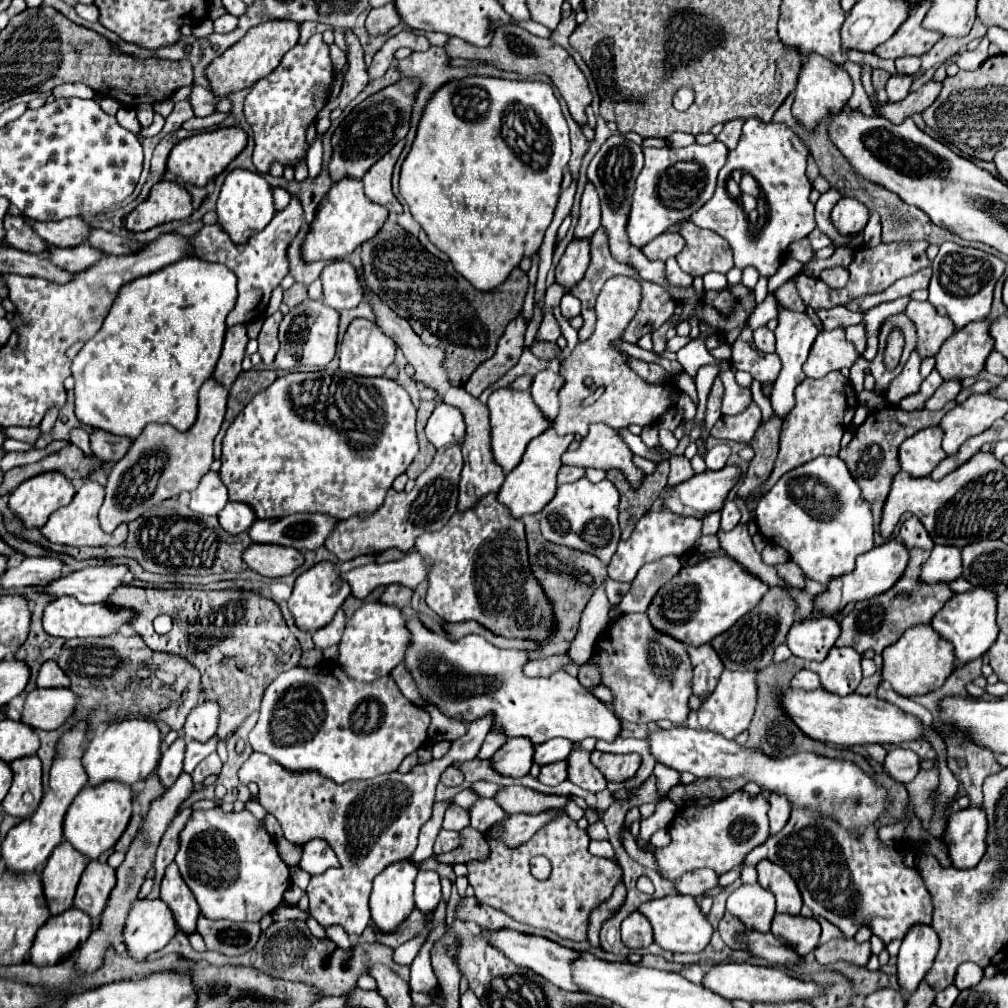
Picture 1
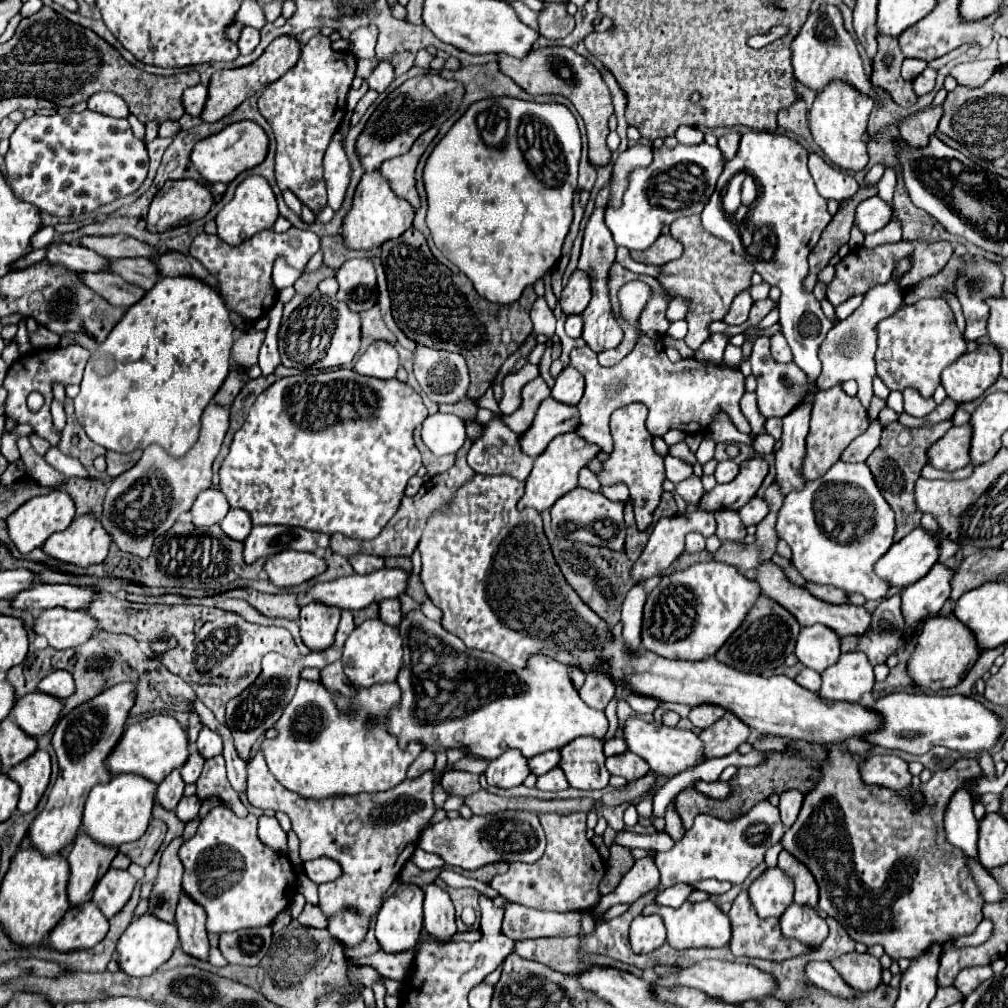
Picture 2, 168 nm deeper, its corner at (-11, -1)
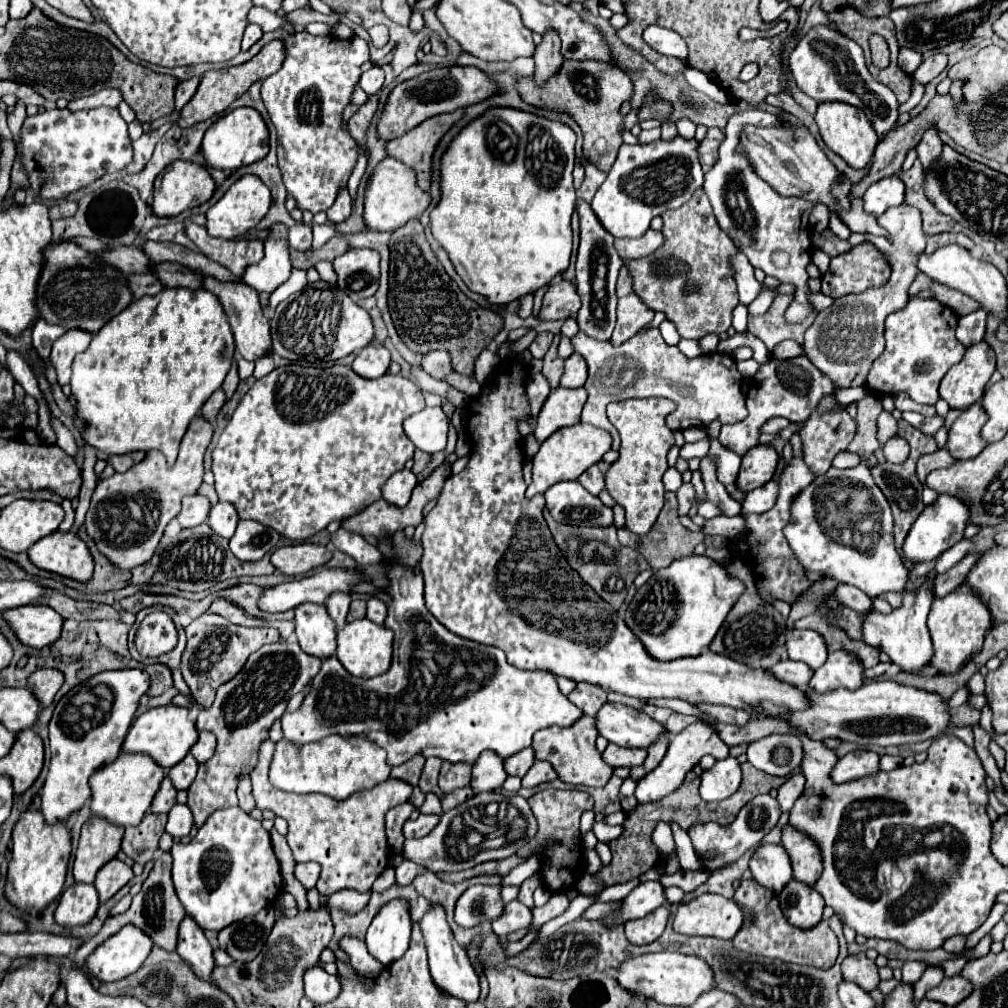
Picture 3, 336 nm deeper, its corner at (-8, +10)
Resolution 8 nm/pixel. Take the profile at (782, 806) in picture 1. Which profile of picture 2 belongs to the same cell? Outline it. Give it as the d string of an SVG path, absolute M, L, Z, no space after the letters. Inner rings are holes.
M787 790L781 794L781 804L779 804L779 810L781 810L781 820L783 824L789 828L797 816L799 816L799 810L801 810L801 804L803 804L803 794L799 790Z

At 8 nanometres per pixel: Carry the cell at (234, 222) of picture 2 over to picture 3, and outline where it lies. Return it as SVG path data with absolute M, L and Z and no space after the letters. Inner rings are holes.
M244 175L240 177L226 193L224 197L212 205L206 213L206 229L212 237L220 237L220 239L234 239L238 235L248 233L250 229L254 229L258 225L258 221L268 213L272 205L272 197L270 197L270 189L262 183L262 179L254 177L254 175Z

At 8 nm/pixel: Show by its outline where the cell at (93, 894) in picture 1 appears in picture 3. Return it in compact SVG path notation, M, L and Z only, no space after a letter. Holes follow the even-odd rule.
M120 859L108 861L98 871L96 881L94 881L98 895L100 895L100 901L108 901L112 895L116 895L132 877L134 877L134 873L126 863L122 863Z

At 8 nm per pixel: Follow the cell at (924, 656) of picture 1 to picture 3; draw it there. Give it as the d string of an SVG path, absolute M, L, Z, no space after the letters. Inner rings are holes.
M960 585L954 593L934 601L928 615L928 629L934 645L930 665L936 667L938 673L952 675L958 673L966 661L970 661L970 657L982 649L984 635L990 629L990 613L986 613L986 609L982 609L982 605L978 605L978 601L966 593L966 585Z

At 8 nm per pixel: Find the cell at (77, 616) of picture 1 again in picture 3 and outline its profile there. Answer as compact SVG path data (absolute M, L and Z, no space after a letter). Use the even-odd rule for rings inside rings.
M24 605L4 611L4 617L18 639L36 649L52 645L60 637L64 625L62 615L54 613L54 609L48 605Z

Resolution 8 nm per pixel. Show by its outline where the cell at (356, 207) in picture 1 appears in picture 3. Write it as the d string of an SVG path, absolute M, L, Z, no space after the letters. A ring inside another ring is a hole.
M386 157L376 165L368 181L362 217L370 231L396 231L398 227L406 225L410 219L420 217L428 207L428 203L430 203L430 195L418 189L414 181L414 173L410 173L410 169L406 169L400 161Z

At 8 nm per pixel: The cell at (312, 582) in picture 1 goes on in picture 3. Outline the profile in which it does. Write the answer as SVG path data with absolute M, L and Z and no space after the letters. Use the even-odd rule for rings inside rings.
M302 603L296 607L296 635L300 647L316 657L330 657L336 649L336 625L324 605Z

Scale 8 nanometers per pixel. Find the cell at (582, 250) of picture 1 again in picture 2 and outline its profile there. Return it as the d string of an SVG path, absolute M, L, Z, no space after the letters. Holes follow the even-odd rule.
M575 270L567 282L567 286L561 292L559 304L561 310L571 316L571 314L581 314L587 304L591 300L591 284L589 284L589 276L585 276L585 272Z

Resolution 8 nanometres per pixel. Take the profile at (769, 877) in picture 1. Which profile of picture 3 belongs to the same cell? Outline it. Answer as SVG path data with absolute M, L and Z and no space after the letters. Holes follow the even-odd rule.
M790 825L782 831L782 847L790 855L794 879L800 883L806 883L814 887L822 873L822 857L818 853L818 847L814 841L810 841L804 833L798 833L796 829L790 829Z

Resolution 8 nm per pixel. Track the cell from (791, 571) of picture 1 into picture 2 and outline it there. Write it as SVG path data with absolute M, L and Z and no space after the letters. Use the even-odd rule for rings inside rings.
M807 584L807 590L819 598L819 600L825 600L829 604L849 604L849 596L847 592L841 592L839 588L833 588L833 586L821 586L821 584Z

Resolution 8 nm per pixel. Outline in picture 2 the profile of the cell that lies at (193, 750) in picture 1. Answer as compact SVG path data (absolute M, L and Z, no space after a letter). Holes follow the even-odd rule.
M193 752L189 756L189 760L185 762L185 766L181 768L181 778L183 778L185 784L195 784L197 782L197 778L201 774L201 768L203 768L203 762L205 760L197 752Z

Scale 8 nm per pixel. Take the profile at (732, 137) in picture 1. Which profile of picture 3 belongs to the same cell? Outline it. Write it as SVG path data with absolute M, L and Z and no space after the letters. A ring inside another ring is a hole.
M710 129L706 139L700 143L700 161L702 161L702 169L704 173L708 173L712 169L712 165L718 159L718 147L724 141L724 131L722 129Z

